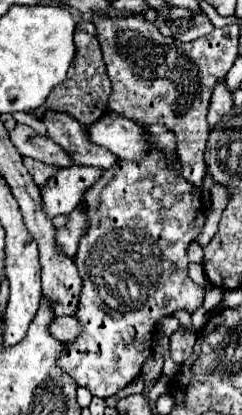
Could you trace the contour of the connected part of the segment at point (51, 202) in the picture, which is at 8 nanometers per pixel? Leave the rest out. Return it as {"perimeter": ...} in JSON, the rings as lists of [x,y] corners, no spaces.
{"perimeter":[[[70,166],[60,168],[50,184],[42,188],[42,198],[46,204],[46,212],[52,216],[70,214],[80,204],[82,194],[94,186],[102,176],[102,168],[94,166]]]}

